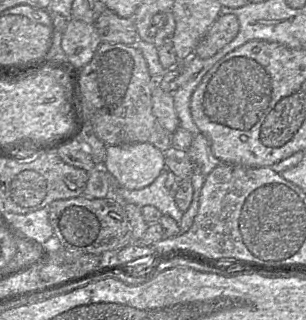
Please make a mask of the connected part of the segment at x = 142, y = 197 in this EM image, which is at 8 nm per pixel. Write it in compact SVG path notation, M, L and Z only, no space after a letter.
M165 168L149 186L139 190L119 187L112 176L111 195L117 197L122 203L135 204L140 208L147 205L156 207L162 215L172 217L179 224L180 234L182 234L192 226L199 207L199 195L193 194L189 208L182 212L175 203L174 194L170 193L165 186L169 172L171 171Z

